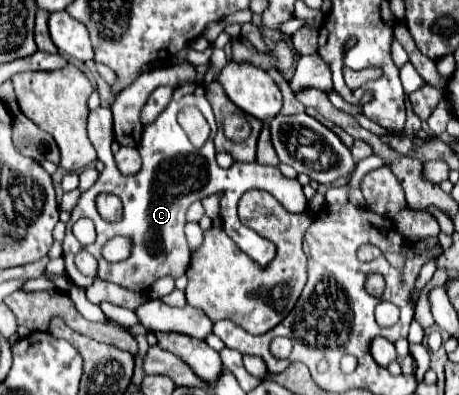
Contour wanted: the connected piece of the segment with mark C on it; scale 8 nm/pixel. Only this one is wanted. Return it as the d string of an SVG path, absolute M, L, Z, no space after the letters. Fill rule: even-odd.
M186 83L174 89L174 97L170 101L170 105L156 117L154 123L144 127L144 135L142 135L142 143L137 149L142 159L142 167L136 175L122 175L118 171L118 167L114 165L114 155L112 155L111 145L114 140L113 117L110 107L98 107L90 111L87 119L88 137L96 153L98 153L98 161L104 163L104 171L100 173L98 181L82 193L78 205L72 209L72 217L66 223L66 237L64 237L64 261L66 261L66 275L72 279L74 285L86 289L92 285L92 277L86 277L78 271L78 267L74 267L74 255L78 251L88 251L90 255L96 257L98 261L98 271L96 277L102 281L110 281L116 285L122 285L130 291L148 291L152 287L152 283L164 275L172 275L172 277L180 277L186 273L188 263L190 263L190 251L186 245L186 237L184 237L184 215L186 209L196 201L196 199L204 199L210 195L220 193L220 218L223 223L223 230L228 233L236 245L250 255L258 265L268 265L272 261L272 257L276 255L276 247L272 241L260 237L256 231L250 233L248 227L240 225L238 217L238 202L240 197L250 191L250 189L264 189L268 191L272 197L276 197L276 201L280 205L284 205L286 211L290 213L302 213L308 207L308 199L302 193L302 185L298 183L298 179L288 179L280 173L278 167L268 167L268 165L258 165L256 162L241 163L234 162L228 169L218 167L216 157L214 157L214 133L216 133L216 123L214 123L214 115L212 115L212 107L204 95L204 87L198 83ZM186 105L196 105L200 107L202 115L206 115L206 121L210 121L212 127L212 135L210 139L202 145L202 149L196 149L186 133L182 131L182 127L176 123L176 115L182 107ZM100 193L116 193L122 199L124 205L124 215L120 223L108 223L106 219L100 217L100 213L94 209L94 199ZM88 217L94 221L96 225L96 241L92 245L82 245L76 241L74 233L72 233L72 225L82 219ZM116 235L124 235L130 237L134 241L134 249L132 255L126 261L120 263L106 263L102 259L102 247L108 239L116 237Z

